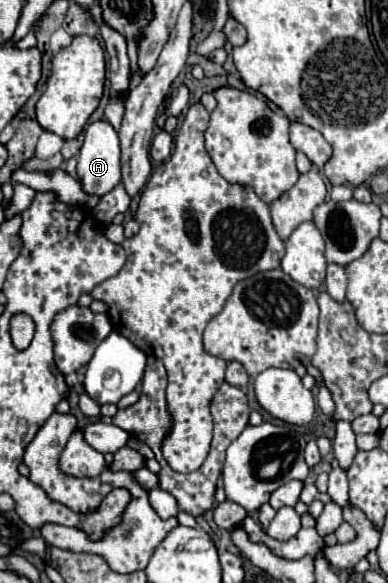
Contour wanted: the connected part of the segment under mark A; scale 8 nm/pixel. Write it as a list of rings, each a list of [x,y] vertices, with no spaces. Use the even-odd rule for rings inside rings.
[[[95,121],[85,131],[85,143],[77,157],[77,179],[85,193],[89,195],[105,195],[121,181],[121,149],[117,131],[107,121]]]

